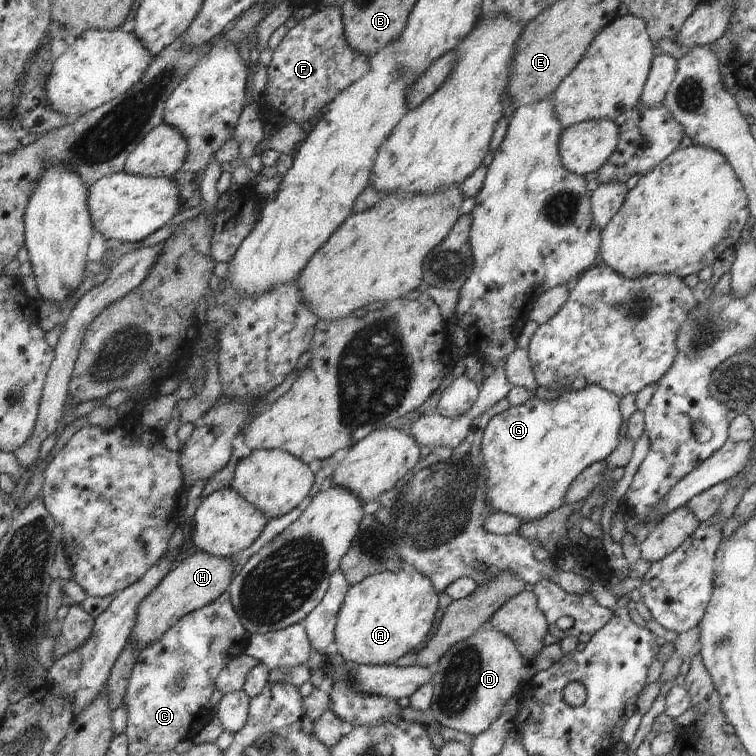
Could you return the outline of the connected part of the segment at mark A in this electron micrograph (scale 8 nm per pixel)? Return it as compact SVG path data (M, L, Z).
M404 561L397 573L376 573L349 586L337 614L333 650L356 665L394 665L428 638L436 610L438 595L432 581Z

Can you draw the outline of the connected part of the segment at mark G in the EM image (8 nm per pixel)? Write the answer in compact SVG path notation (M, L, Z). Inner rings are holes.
M590 384L578 392L568 390L552 401L533 396L522 405L509 406L494 415L484 429L481 448L486 469L485 496L492 512L518 516L522 523L529 523L560 508L574 479L593 462L604 461L618 446L622 421L620 398Z

